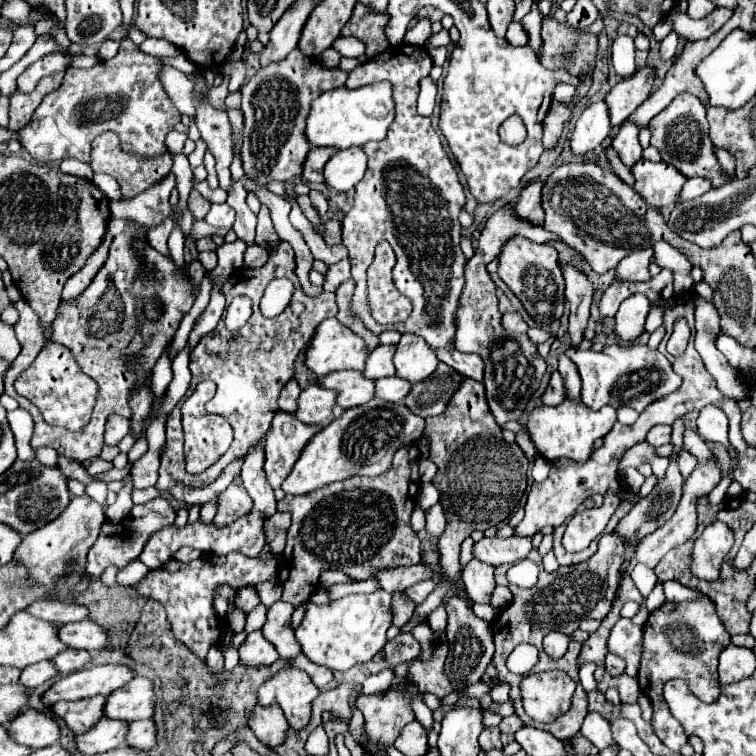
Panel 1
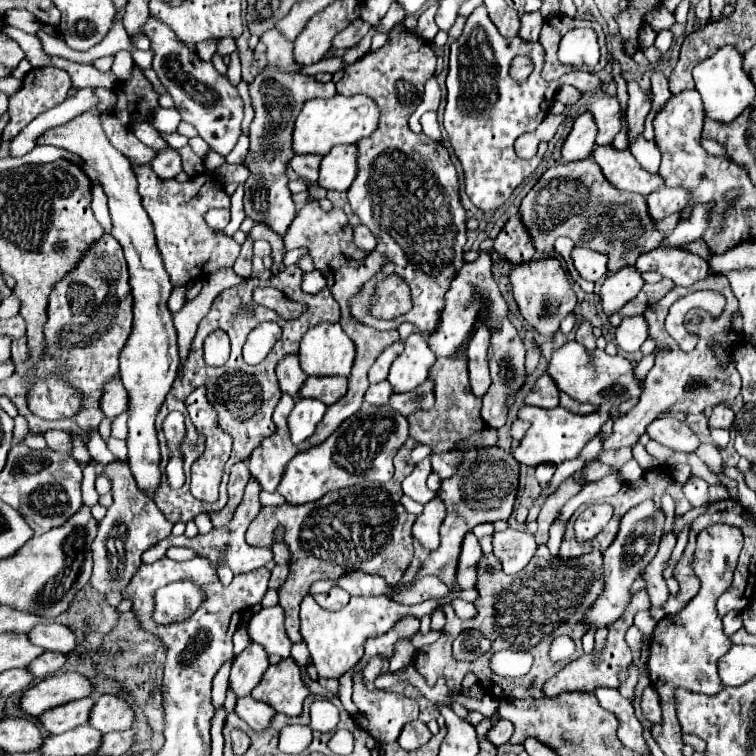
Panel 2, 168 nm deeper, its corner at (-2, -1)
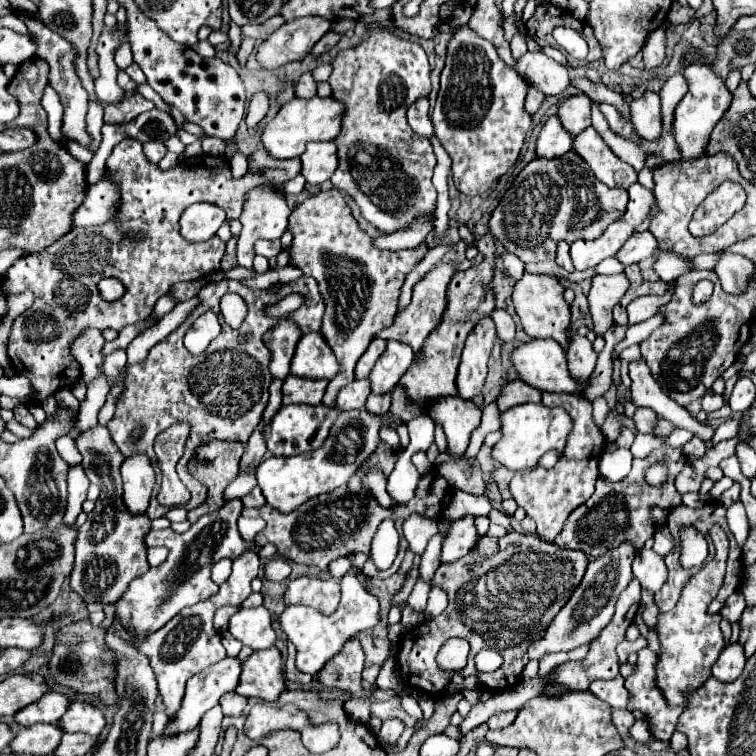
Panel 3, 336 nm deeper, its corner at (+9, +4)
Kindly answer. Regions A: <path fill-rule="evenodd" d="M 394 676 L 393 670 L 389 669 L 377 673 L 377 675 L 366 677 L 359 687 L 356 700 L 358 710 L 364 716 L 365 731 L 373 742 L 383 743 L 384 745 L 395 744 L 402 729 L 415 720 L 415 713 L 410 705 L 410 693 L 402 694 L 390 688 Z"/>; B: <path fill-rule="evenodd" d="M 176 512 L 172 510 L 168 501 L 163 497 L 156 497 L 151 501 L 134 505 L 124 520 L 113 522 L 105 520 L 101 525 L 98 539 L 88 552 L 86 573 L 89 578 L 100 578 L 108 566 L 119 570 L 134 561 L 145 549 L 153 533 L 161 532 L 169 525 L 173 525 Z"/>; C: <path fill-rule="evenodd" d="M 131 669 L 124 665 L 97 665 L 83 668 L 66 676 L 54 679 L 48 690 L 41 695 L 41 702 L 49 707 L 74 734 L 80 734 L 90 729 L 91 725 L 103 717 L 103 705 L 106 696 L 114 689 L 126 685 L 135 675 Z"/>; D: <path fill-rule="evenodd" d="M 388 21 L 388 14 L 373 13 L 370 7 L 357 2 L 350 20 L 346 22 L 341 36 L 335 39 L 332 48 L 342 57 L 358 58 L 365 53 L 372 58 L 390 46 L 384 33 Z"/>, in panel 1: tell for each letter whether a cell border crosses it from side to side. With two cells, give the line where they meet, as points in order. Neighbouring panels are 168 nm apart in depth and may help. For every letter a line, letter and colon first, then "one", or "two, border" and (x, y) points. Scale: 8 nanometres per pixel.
A: two, border (390, 689), (373, 694), (359, 693)
B: one
C: two, border (105, 698), (101, 694), (95, 694), (77, 700), (60, 700), (48, 706)
D: two, border (341, 36), (355, 36), (365, 45), (365, 52)

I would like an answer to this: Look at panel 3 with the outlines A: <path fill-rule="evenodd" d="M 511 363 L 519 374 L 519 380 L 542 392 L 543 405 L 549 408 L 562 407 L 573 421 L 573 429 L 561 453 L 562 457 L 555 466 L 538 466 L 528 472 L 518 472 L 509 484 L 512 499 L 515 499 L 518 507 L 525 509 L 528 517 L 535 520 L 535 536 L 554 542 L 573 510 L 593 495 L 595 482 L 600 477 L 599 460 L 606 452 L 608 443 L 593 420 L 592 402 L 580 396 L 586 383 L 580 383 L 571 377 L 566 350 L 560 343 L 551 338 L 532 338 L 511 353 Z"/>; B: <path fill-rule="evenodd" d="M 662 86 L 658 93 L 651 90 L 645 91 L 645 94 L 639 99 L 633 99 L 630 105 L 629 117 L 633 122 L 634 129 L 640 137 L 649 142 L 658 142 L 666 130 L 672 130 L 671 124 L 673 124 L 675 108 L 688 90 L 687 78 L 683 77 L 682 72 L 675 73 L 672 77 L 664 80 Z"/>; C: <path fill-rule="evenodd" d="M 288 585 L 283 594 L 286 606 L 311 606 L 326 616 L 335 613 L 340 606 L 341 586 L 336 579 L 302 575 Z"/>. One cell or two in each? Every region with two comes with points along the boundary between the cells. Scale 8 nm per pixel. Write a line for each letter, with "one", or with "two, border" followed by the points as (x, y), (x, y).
A: two, border (542, 392), (564, 391), (579, 394)
B: two, border (658, 93), (661, 123), (666, 129)
C: one

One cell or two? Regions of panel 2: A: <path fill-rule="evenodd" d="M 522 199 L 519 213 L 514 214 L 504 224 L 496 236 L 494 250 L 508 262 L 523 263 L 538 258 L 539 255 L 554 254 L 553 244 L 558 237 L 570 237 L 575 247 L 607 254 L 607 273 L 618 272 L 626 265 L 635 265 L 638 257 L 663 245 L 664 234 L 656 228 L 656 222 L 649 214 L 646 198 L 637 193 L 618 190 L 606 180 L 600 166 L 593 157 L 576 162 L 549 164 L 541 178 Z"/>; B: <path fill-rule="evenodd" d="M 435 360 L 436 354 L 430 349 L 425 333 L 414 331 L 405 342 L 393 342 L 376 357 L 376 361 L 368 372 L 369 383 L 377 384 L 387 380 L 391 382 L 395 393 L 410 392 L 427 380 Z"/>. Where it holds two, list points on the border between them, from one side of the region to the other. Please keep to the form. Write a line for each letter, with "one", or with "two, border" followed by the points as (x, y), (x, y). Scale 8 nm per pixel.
A: two, border (520, 213), (520, 219), (538, 255)
B: two, border (403, 342), (404, 347), (402, 351), (390, 364), (386, 376), (387, 379)

